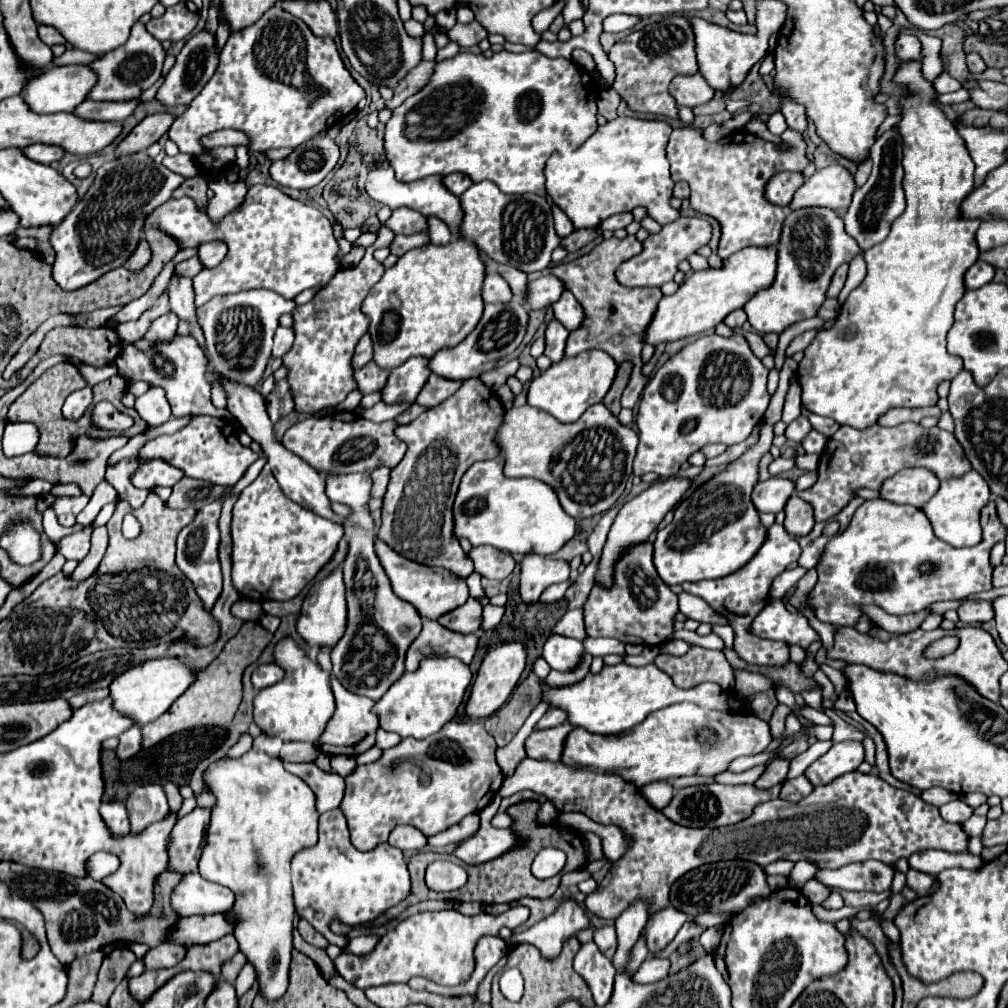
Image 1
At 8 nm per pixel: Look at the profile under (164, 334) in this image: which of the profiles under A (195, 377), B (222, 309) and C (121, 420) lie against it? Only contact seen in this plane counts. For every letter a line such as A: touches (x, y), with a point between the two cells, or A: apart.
A: touches (154, 343)
B: apart
C: apart

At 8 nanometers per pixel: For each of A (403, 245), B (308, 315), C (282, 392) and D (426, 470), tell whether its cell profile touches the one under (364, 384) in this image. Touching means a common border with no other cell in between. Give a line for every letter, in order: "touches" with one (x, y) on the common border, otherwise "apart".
A: apart
B: touches (355, 379)
C: apart
D: apart

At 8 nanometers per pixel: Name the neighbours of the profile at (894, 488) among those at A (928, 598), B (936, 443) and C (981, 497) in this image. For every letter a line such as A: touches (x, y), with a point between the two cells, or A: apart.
A: touches (898, 503)
B: touches (911, 467)
C: touches (932, 495)

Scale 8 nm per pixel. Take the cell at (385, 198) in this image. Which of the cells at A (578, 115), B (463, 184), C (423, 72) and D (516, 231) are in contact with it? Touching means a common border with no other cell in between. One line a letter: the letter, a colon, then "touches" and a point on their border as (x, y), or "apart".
A: touches (414, 179)
B: touches (448, 189)
C: apart
D: touches (462, 212)

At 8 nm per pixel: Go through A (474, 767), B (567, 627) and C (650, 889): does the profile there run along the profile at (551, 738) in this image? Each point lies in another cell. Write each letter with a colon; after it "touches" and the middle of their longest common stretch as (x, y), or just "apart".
A: apart
B: apart
C: touches (543, 759)

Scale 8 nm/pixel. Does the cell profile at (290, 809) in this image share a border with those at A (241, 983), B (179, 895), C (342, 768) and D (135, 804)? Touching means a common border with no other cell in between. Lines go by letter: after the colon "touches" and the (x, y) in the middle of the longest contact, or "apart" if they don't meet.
A: touches (254, 968)
B: touches (221, 885)
C: apart
D: apart

